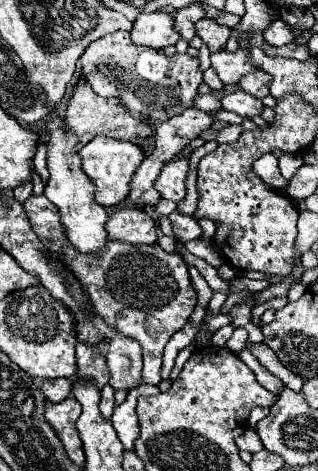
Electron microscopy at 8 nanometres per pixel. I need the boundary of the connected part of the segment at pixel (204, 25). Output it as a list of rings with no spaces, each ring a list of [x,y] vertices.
[[[201,19],[197,23],[197,35],[209,45],[211,53],[217,53],[217,51],[225,49],[225,45],[231,37],[231,29],[227,25],[213,21],[213,19]]]

